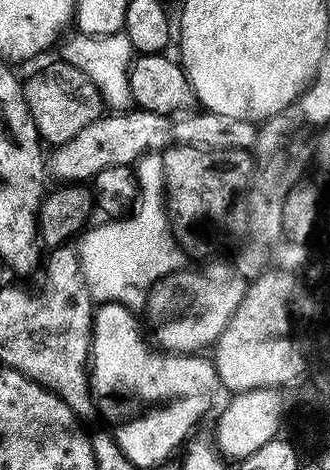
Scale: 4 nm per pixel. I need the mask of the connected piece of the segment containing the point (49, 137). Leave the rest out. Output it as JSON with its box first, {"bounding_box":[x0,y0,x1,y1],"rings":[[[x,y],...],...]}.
{"bounding_box":[24,59,103,146],"rings":[[[54,59],[54,64],[46,66],[42,72],[37,72],[28,81],[24,81],[25,101],[31,110],[31,118],[37,127],[37,133],[46,145],[56,146],[63,142],[71,142],[83,126],[91,126],[103,115],[101,94],[94,82],[77,70],[67,61]]]}

